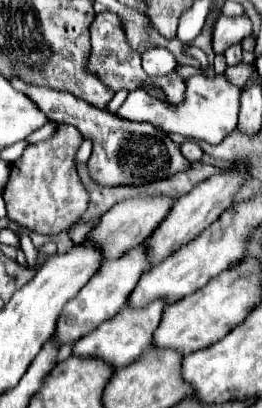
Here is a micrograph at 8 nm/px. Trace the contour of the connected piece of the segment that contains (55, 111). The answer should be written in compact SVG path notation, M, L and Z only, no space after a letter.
M18 82L18 90L32 98L50 120L72 124L82 132L84 138L92 140L94 150L88 160L88 174L100 186L138 186L170 178L172 174L190 168L190 162L186 162L186 158L182 156L180 146L172 142L162 128L156 128L150 122L122 120L108 110L100 110L82 102L80 98L74 98L68 92L26 86L24 82Z

